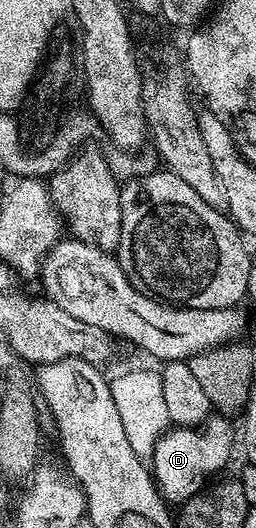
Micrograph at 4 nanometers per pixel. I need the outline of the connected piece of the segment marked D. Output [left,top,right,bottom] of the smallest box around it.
[152,416,236,503]

